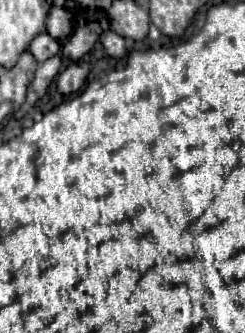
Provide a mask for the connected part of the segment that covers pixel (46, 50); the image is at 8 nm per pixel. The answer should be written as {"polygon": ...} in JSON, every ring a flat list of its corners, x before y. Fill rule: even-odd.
{"polygon":[[40,34,38,38,32,40,32,44,30,44,28,50,30,50,32,56,42,64,44,60,60,54,60,44,58,44,54,38,50,38,48,34]]}

